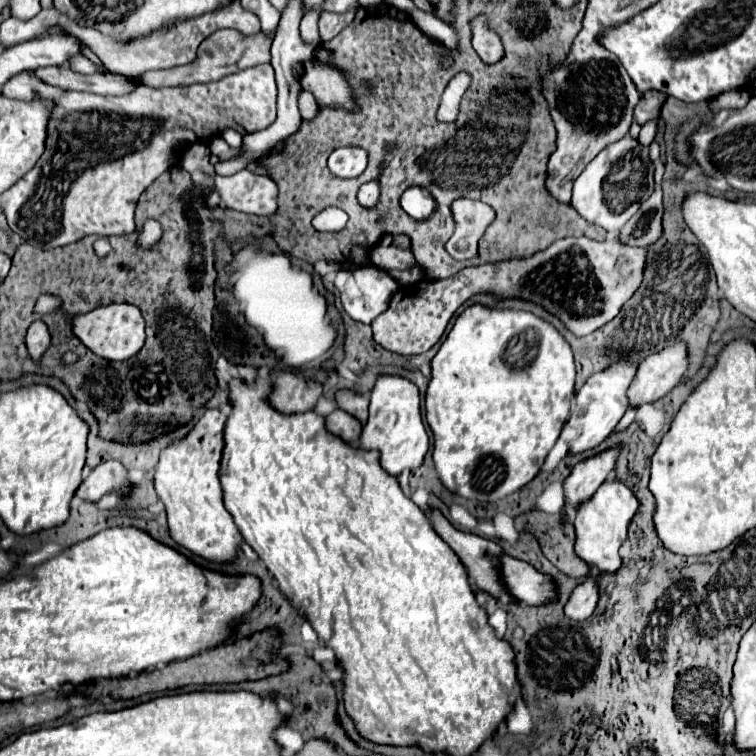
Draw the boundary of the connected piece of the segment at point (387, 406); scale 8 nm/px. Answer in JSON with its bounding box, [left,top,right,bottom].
[360,376,428,476]

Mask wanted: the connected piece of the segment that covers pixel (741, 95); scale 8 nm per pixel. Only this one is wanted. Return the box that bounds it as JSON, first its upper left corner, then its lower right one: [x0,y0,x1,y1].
[710,88,750,112]

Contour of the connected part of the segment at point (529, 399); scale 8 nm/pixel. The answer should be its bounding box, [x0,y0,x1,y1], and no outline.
[424,304,576,504]

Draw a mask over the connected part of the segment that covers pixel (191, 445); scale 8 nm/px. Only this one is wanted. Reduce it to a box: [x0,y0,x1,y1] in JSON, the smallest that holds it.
[154,410,242,564]

